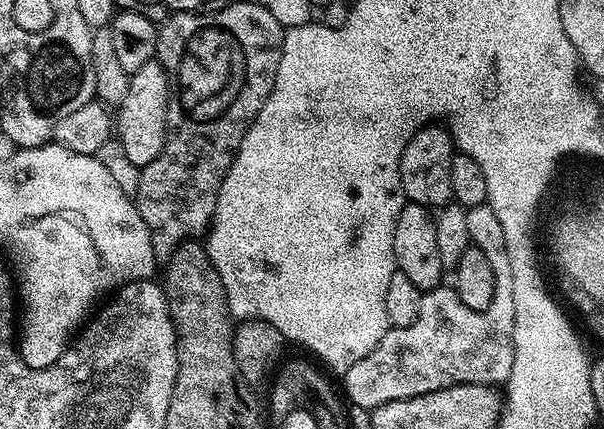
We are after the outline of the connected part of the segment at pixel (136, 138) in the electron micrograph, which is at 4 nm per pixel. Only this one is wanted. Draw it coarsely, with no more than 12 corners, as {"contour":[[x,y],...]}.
{"contour":[[131,72],[114,135],[137,167],[168,140],[168,75]]}

